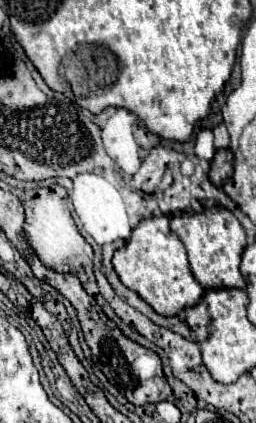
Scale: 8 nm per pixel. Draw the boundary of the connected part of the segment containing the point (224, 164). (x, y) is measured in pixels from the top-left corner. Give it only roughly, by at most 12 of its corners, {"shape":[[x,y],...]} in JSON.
{"shape":[[216,150],[210,182],[222,186],[232,178],[232,152]]}

